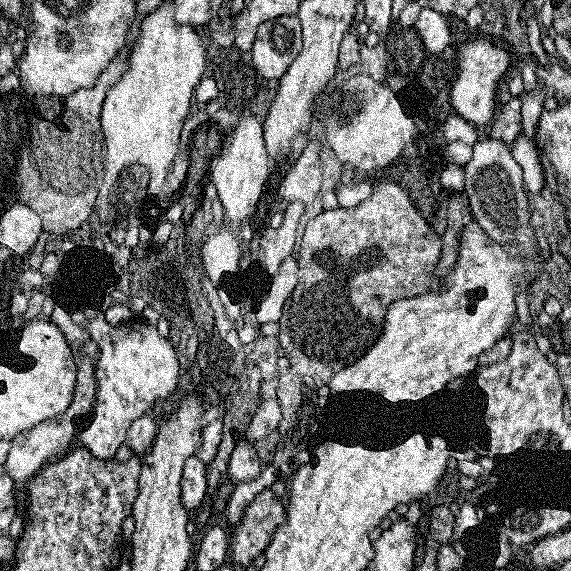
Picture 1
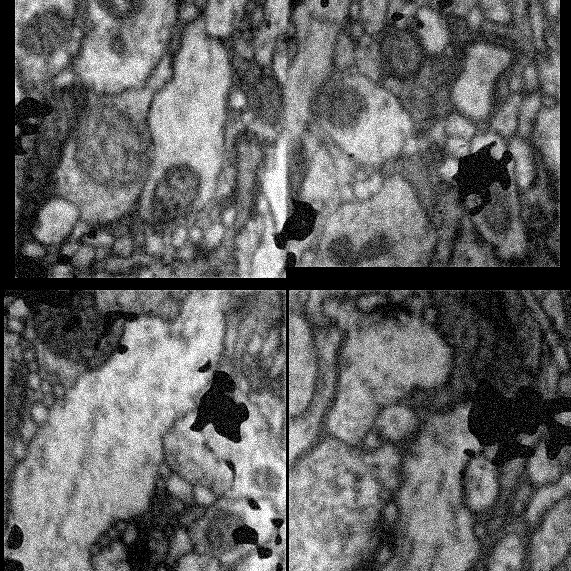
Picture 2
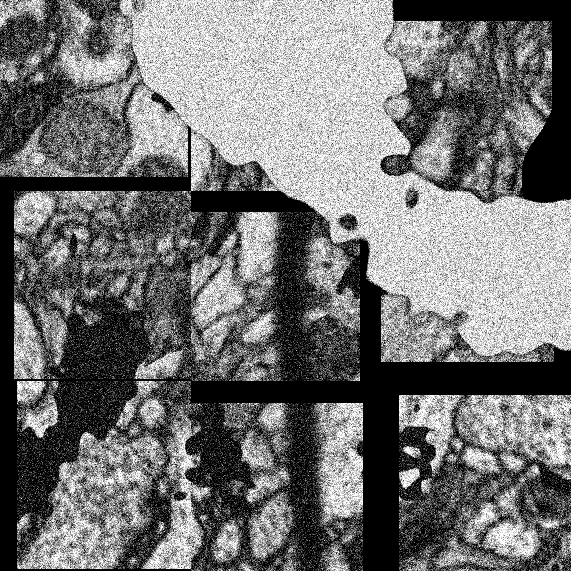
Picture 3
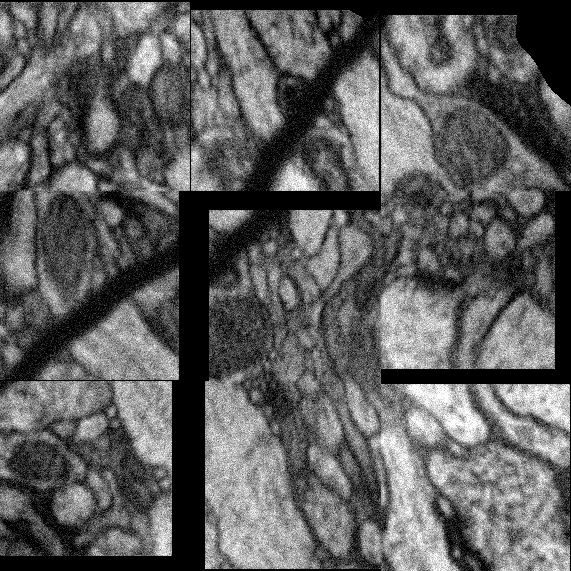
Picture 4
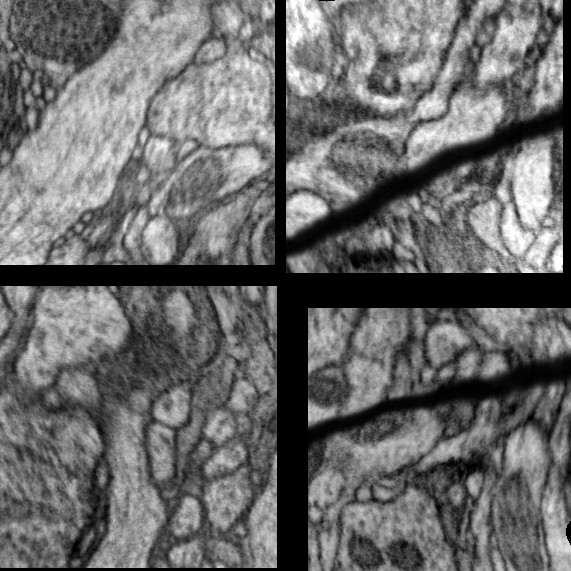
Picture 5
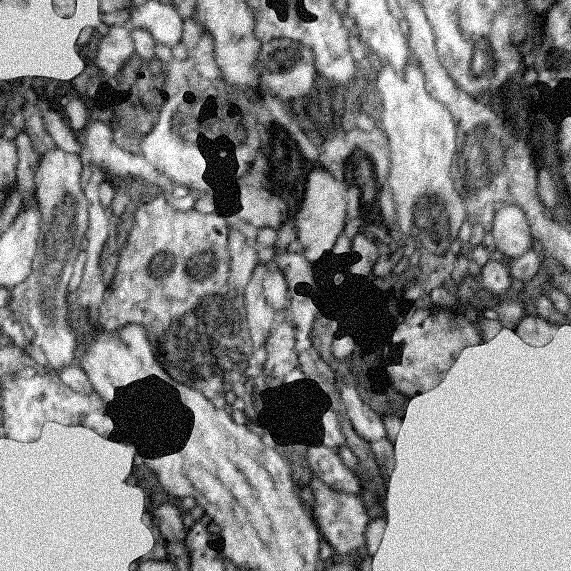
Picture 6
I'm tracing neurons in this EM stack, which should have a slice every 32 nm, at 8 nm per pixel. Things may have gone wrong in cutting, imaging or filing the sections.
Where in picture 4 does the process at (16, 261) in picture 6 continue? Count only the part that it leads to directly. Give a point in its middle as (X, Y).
(14, 258)

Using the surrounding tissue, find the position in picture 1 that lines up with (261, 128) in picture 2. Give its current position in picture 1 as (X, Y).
(226, 118)

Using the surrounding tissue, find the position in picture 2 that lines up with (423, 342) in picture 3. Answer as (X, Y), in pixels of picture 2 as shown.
(162, 395)

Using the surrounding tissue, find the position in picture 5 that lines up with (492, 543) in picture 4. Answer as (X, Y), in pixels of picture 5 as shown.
(68, 522)

